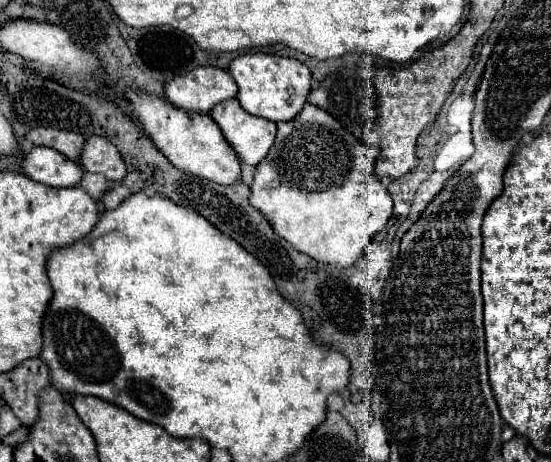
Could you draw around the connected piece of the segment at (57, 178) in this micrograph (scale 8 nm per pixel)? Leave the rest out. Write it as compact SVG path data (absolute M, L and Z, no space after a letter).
M33 147L25 153L21 159L21 169L29 179L49 187L73 187L83 175L79 165L47 147Z

